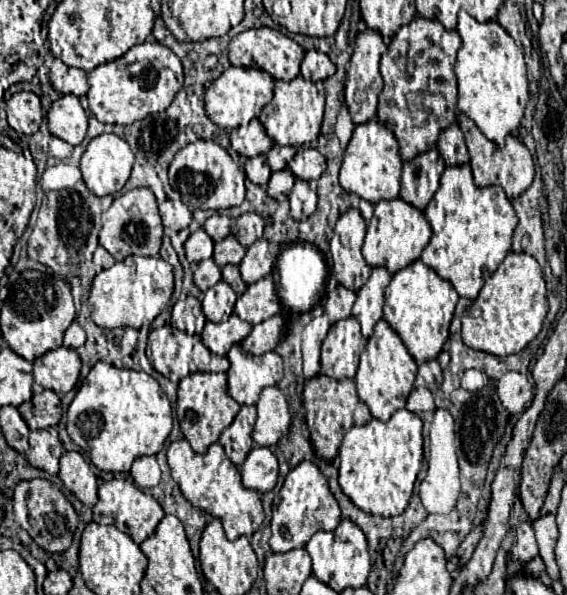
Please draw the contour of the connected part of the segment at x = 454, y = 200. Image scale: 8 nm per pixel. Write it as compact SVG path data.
M470 165L446 167L440 177L440 189L424 215L432 227L432 237L420 261L434 269L438 277L450 281L460 297L476 299L484 287L484 269L494 273L512 245L512 233L518 223L512 203L502 193L502 187L478 189L472 181Z

